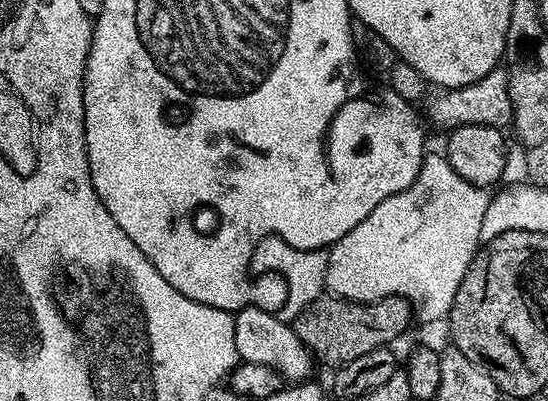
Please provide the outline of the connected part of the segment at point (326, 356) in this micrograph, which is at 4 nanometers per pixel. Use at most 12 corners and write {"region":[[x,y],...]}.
{"region":[[331,293],[290,325],[332,369],[388,347],[414,312]]}

